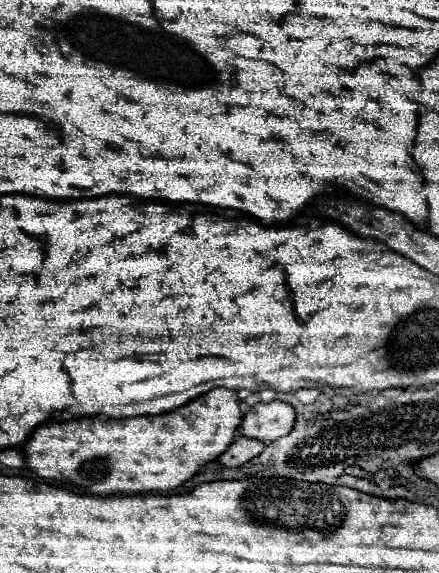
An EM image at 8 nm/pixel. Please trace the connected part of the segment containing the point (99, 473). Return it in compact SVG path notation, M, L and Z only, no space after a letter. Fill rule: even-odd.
M212 389L188 405L162 415L140 415L130 419L78 417L68 421L46 421L22 445L24 465L42 479L68 479L80 487L92 487L92 495L168 491L192 479L202 465L216 461L232 443L240 421L242 413L238 407L238 397L228 389Z

